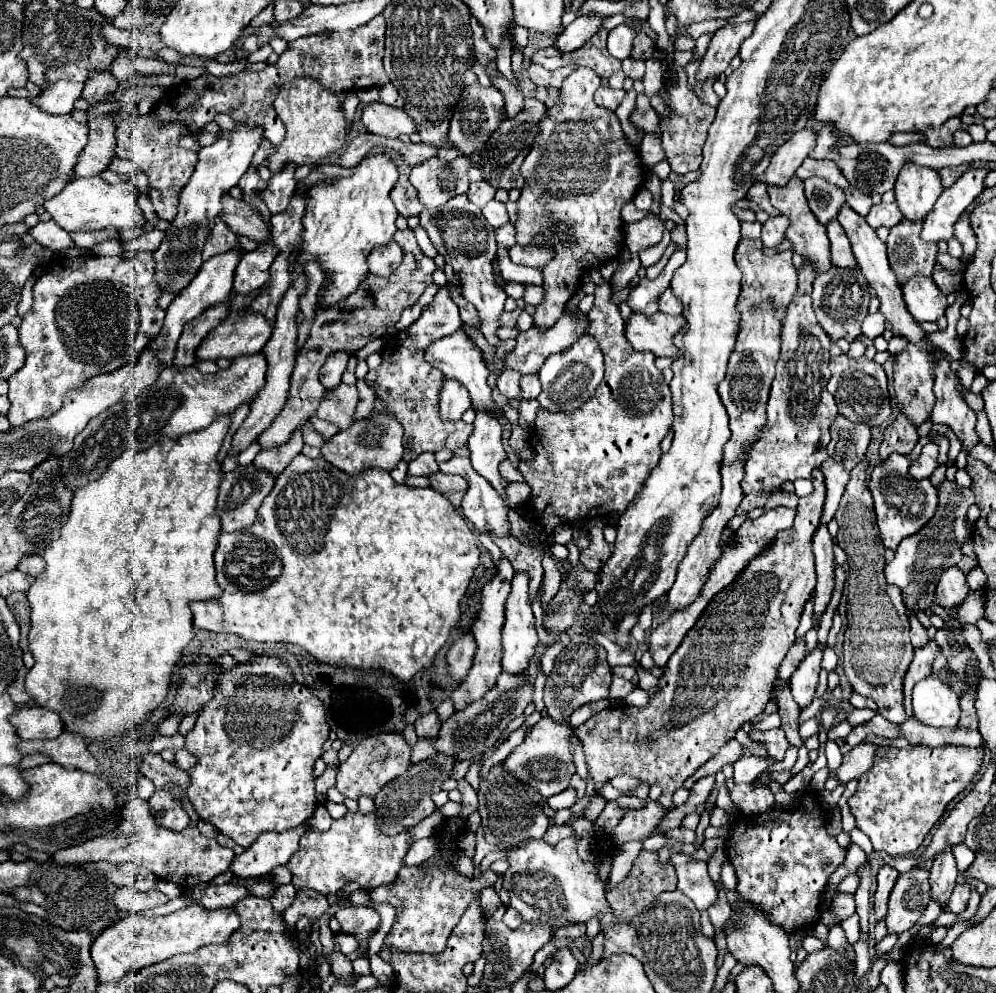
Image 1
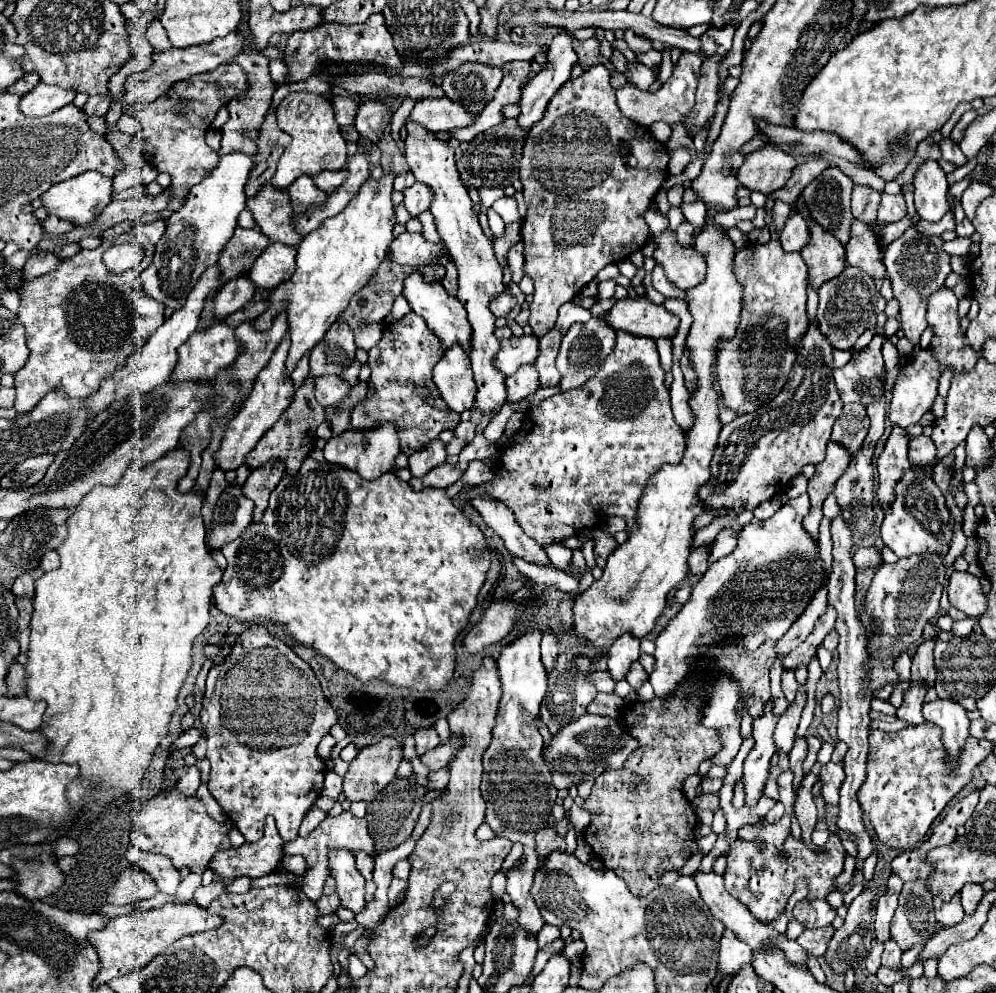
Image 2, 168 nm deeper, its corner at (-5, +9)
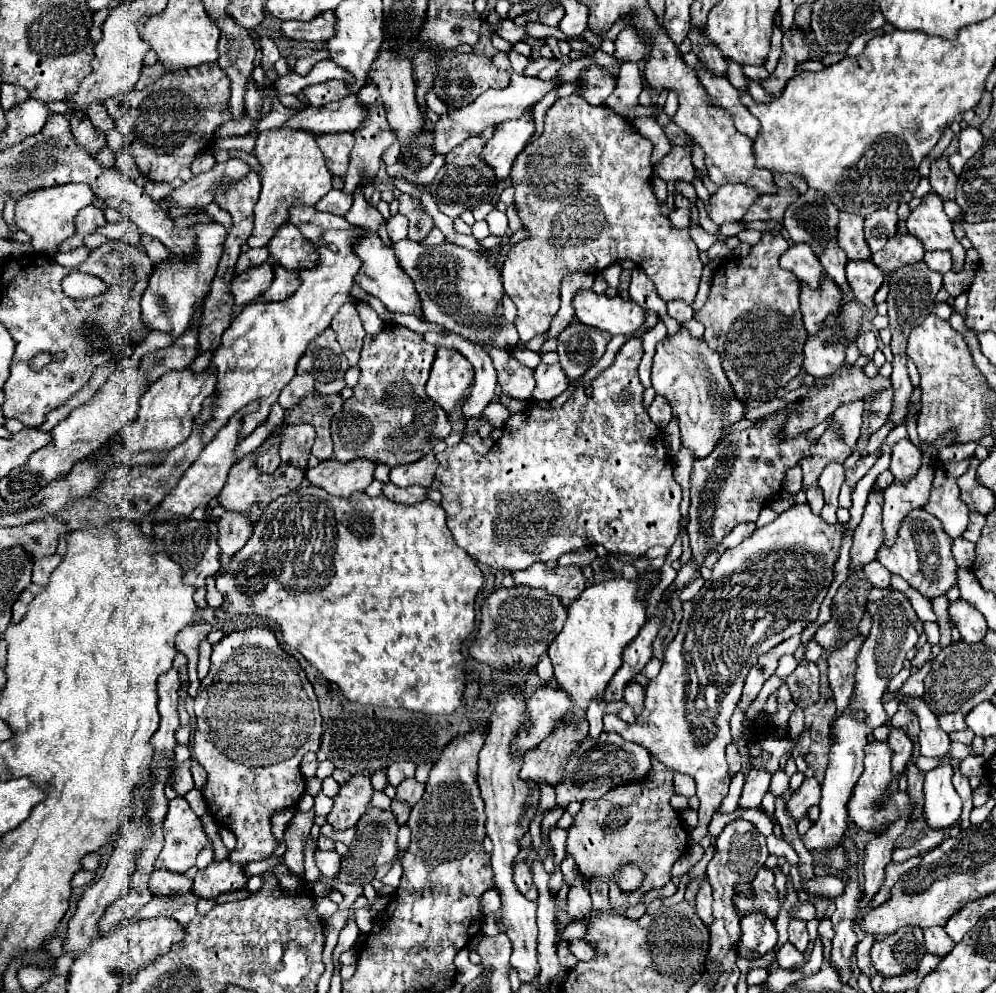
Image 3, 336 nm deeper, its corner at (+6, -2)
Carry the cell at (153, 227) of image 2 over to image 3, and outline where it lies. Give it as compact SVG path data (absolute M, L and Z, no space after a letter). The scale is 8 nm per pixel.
M148 235L142 237L142 247L144 247L146 255L148 255L154 263L160 263L160 261L168 259L168 255L170 255L170 251L168 251L164 245L160 245L158 239L152 239L152 237L148 237Z

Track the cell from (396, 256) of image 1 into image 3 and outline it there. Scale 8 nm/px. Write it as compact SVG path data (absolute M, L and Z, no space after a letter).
M410 239L394 245L402 269L416 285L416 293L424 303L424 317L430 323L438 323L476 345L514 349L520 341L514 323L496 315L496 307L504 297L504 287L496 269L500 249L502 245L486 251L470 251L452 243L418 245Z

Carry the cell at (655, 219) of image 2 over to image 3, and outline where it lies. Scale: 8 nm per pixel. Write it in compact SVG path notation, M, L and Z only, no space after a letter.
M674 209L670 213L670 221L676 227L688 227L690 225L690 209Z

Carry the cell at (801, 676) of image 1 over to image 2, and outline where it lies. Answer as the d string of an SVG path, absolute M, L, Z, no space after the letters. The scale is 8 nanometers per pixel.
M799 686L795 700L791 702L791 706L787 708L787 712L779 718L777 728L775 728L775 746L779 752L789 752L793 746L793 738L795 738L795 730L797 724L801 720L801 712L807 704L807 686Z

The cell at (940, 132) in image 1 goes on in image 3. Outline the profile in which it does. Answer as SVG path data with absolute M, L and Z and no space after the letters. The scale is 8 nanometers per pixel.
M936 159L932 163L932 167L930 167L930 185L932 185L932 191L936 195L940 195L942 199L954 201L956 181L958 181L958 177L952 173L946 159Z

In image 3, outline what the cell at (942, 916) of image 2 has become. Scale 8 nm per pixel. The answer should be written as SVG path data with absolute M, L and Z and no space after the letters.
M944 927L924 929L924 945L926 945L926 951L928 953L942 955L942 957L954 949L954 941L948 939Z

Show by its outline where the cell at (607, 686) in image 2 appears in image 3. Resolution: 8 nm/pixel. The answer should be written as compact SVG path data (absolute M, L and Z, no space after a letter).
M542 685L528 701L528 731L520 731L516 743L512 743L512 755L522 757L526 751L536 749L554 729L556 721L562 719L564 713L570 709L570 699L558 687Z

